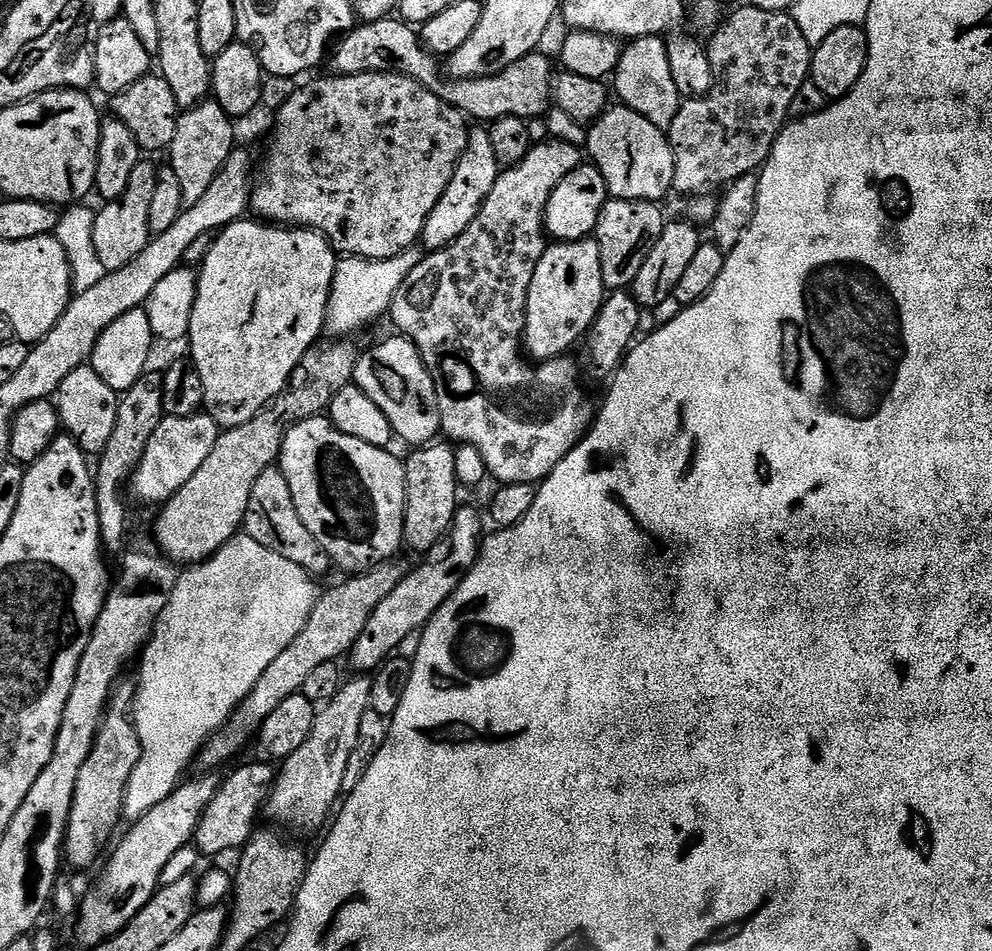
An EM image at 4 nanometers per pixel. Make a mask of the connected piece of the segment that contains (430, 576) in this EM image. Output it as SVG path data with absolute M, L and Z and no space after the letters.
M457 507L448 534L434 545L423 557L424 564L413 572L405 571L393 588L374 606L358 642L354 642L350 653L352 672L372 674L399 649L406 634L423 629L435 612L450 598L458 581L476 562L476 553L480 551L482 531L480 516L472 508Z

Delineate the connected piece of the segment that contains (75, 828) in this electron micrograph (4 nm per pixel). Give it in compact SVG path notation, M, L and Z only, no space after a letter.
M127 678L117 680L112 687L112 696L108 699L108 710L104 713L104 721L100 724L98 734L94 738L94 746L90 750L90 758L82 766L78 773L78 786L74 786L74 802L70 806L70 818L68 819L68 832L64 836L64 853L66 864L72 868L88 868L100 856L104 847L109 847L108 839L112 831L119 826L124 816L124 799L128 793L130 774L134 774L134 766L142 758L142 742L136 729L136 721L132 715L136 702L137 685L132 684Z

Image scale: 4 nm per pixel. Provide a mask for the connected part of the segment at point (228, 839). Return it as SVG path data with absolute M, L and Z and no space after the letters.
M268 762L251 763L241 768L233 767L233 772L223 777L220 789L214 794L214 802L206 806L206 814L202 814L194 837L194 847L201 857L235 853L243 849L252 833L257 831L256 819L265 811L268 796L276 784L277 769Z

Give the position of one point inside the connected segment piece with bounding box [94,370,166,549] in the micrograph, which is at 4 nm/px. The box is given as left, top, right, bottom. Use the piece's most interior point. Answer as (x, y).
(141, 410)

